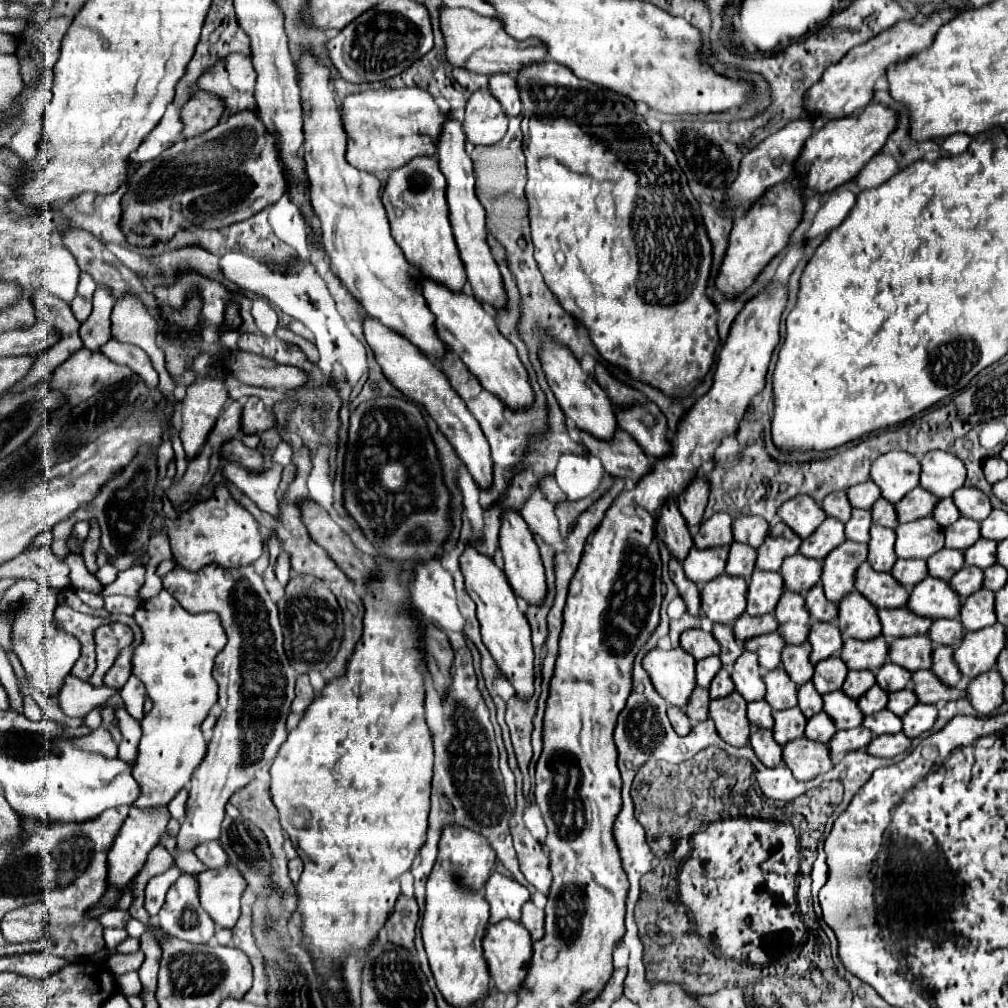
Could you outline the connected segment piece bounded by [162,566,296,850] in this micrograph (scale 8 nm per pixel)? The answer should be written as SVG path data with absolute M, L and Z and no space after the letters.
M206 566L200 572L174 568L162 584L184 606L184 610L218 612L228 634L228 642L222 652L218 652L212 670L212 676L218 682L218 704L222 714L214 726L208 752L192 774L186 818L178 832L178 848L192 850L196 842L214 840L220 834L220 822L228 798L250 784L254 774L276 756L280 744L286 740L286 718L294 700L296 672L282 648L278 608L254 566Z

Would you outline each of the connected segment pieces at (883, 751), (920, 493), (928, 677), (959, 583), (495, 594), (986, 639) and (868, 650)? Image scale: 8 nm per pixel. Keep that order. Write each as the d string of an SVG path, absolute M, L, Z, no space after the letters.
M898 732L898 734L882 734L882 736L876 736L870 744L868 744L868 754L872 756L878 756L878 758L894 758L898 754L902 754L904 750L908 750L912 744L912 740L904 734L904 732Z
M916 486L912 492L908 492L898 504L896 504L896 512L900 522L912 522L920 516L930 516L932 508L936 508L936 504L940 502L938 496L934 496L928 490L922 490L920 486Z
M916 670L916 674L912 674L912 682L918 700L924 704L936 704L940 700L948 702L966 696L966 692L960 692L958 688L950 688L944 682L940 682L940 678L932 674L932 670Z
M964 566L960 572L956 572L950 580L950 586L962 596L968 598L970 594L978 592L984 584L984 572L978 566Z
M468 546L466 552L460 556L460 568L466 578L466 590L478 606L476 612L482 628L482 642L490 650L498 670L512 684L516 696L522 700L530 700L534 694L534 650L530 640L530 626L526 616L518 610L516 596L506 576L500 572L492 558L478 554L472 546Z
M994 626L966 632L964 642L954 650L954 660L964 676L976 678L996 666L998 654L1006 648L1006 626Z
M876 636L872 640L846 638L842 646L842 660L850 670L872 670L878 672L888 656L888 640Z

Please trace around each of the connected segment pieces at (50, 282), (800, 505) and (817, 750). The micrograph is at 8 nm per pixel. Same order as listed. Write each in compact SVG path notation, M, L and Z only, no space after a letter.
M60 242L50 244L42 264L44 288L70 304L72 298L76 296L78 274L80 274L80 268L76 266L76 260L68 252L68 248Z
M800 494L784 502L778 510L778 516L796 534L800 534L800 538L808 538L826 520L826 512L822 510L822 506L816 504L812 496L806 494Z
M806 736L788 742L784 746L782 756L784 756L786 766L792 770L794 778L800 782L812 780L818 774L824 774L834 766L830 760L828 744L808 740Z

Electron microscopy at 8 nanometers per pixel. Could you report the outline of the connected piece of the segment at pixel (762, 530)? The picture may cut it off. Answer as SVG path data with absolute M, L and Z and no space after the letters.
M742 516L742 518L736 518L732 524L734 542L742 542L752 548L760 548L760 544L768 536L768 530L770 530L770 524L762 516Z

